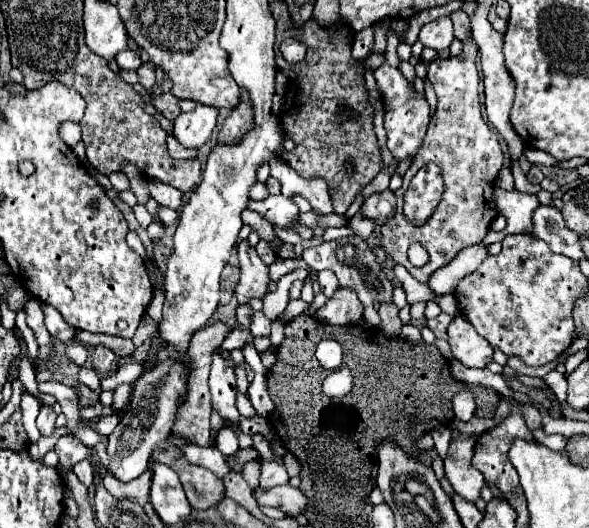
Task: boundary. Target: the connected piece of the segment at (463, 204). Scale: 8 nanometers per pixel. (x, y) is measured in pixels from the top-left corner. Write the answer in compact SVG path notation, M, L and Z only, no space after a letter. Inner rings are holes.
M470 40L464 44L464 50L460 56L430 64L428 80L432 82L436 90L438 106L430 120L428 134L424 138L424 144L416 160L412 161L408 172L404 174L402 186L394 192L397 200L396 216L382 226L384 252L396 264L402 264L420 282L426 282L432 276L432 272L436 272L436 268L448 264L452 256L458 254L460 248L472 246L478 240L482 240L482 236L486 236L490 228L490 222L496 216L496 202L492 198L494 194L492 182L502 170L504 154L502 154L502 146L498 142L496 132L488 128L480 112L478 68L474 62L476 52L478 52L478 46L474 44L474 40ZM429 162L438 164L444 170L444 198L438 204L436 212L424 222L424 226L412 226L402 212L404 192L408 190L410 180L417 171ZM414 242L420 242L430 256L430 260L422 268L412 266L408 260L408 248Z

